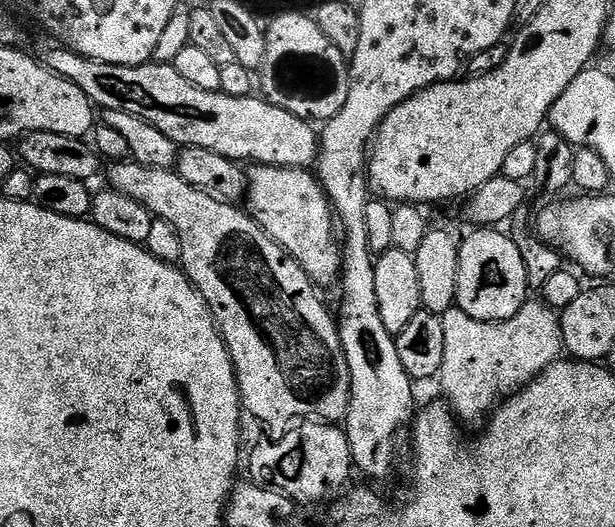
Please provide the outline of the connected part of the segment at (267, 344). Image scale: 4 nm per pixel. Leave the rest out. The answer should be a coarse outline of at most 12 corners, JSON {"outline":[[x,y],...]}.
{"outline":[[167,168],[108,187],[171,222],[242,409],[344,421],[351,374],[313,279],[248,211]]}

